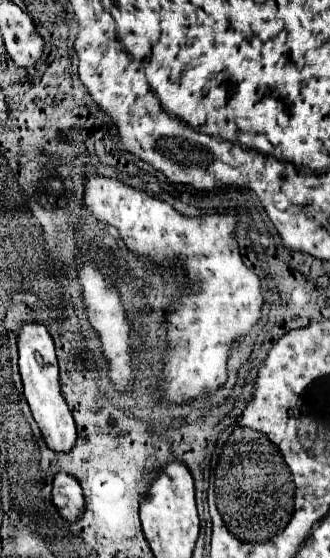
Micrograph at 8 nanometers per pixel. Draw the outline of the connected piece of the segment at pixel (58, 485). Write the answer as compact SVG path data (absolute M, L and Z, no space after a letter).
M59 472L53 480L53 504L67 520L77 520L83 512L83 492L79 480L67 472Z

